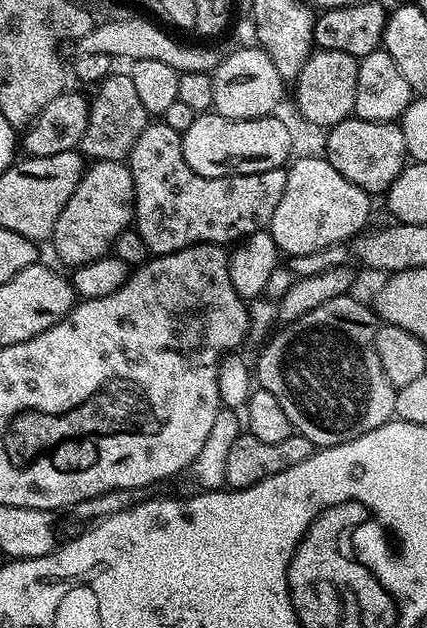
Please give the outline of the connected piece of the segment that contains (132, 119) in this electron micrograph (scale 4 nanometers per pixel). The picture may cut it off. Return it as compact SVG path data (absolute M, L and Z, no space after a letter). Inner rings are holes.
M121 73L118 79L116 77L102 79L96 91L97 96L92 96L89 104L89 128L81 139L80 150L93 161L119 163L128 160L135 141L139 141L139 133L143 133L143 129L151 122L150 113L147 109L143 109L143 104L139 102L135 85L129 80L128 74Z

